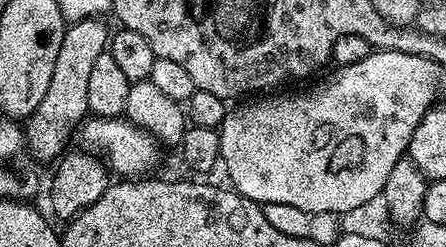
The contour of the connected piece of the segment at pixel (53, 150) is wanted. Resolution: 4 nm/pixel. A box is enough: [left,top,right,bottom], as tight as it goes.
[24,18,108,159]

